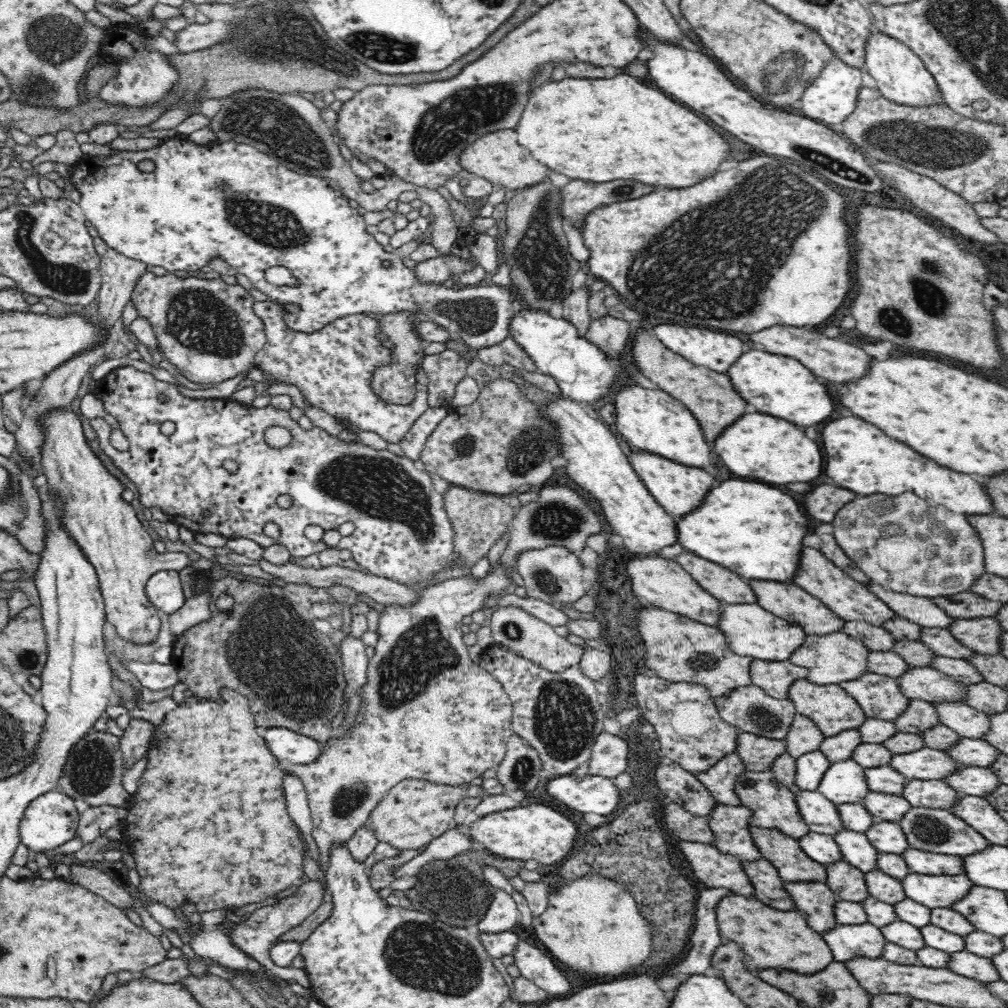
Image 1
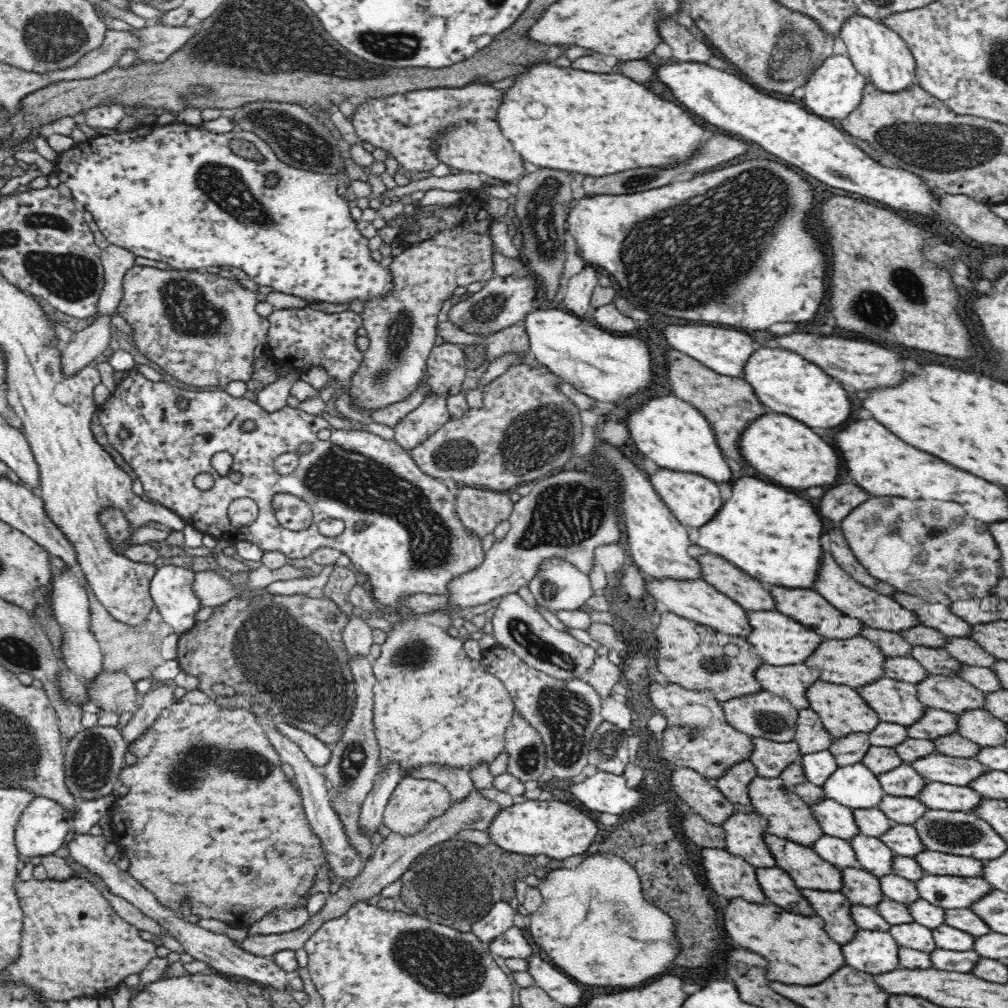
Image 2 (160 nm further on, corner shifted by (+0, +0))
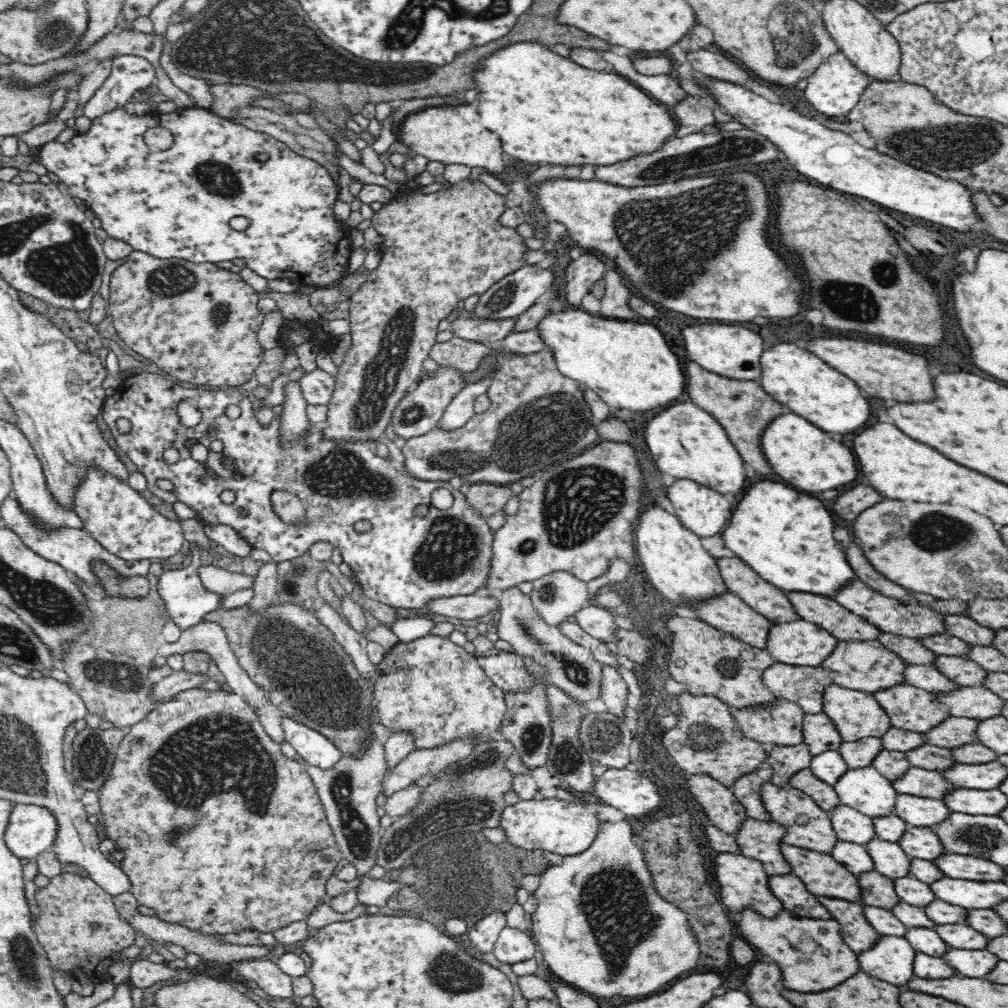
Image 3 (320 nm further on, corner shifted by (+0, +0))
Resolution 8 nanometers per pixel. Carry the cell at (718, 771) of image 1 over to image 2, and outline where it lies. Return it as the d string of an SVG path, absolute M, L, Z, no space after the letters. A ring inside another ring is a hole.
M751 760L735 764L722 778L714 780L720 792L734 805L736 812L756 811L752 804L748 785L758 776L757 768Z

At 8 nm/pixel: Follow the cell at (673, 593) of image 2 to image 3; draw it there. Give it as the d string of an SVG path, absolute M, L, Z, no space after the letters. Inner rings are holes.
M732 592L702 602L694 606L693 611L696 618L714 628L733 634L747 645L767 650L769 632L774 626L774 621L746 605Z

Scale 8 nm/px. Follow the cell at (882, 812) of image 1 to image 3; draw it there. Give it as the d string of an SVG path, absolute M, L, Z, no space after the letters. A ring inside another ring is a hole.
M899 794L894 813L908 825L934 827L945 821L953 813L953 810L950 810L947 803L940 799Z

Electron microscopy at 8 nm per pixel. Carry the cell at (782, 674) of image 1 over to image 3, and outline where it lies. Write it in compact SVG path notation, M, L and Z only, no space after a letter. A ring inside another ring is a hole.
M775 662L762 675L763 683L778 699L797 704L808 714L823 712L826 687L833 682L833 672L822 666L792 666Z

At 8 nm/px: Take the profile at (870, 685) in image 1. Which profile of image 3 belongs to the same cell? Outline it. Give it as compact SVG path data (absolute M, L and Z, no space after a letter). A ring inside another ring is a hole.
M904 683L890 687L873 694L880 706L888 713L891 726L910 732L926 734L935 726L938 726L944 719L952 717L945 704L937 698L938 695L927 690Z

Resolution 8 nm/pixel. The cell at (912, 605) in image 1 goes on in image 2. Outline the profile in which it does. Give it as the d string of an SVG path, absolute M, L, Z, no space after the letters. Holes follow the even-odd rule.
M899 592L892 597L902 607L912 610L926 626L931 626L949 637L971 637L972 624L968 624L945 603L930 603L924 597Z

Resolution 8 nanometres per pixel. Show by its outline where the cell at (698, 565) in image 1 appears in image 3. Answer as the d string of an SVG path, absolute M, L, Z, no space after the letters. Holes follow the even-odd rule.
M720 558L717 563L730 592L762 616L776 623L802 619L782 590L770 586L770 582L762 582L762 578L758 578L758 574L754 574L740 558Z

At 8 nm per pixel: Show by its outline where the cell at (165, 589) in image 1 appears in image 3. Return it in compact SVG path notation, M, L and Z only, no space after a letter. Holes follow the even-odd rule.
M193 545L186 566L182 570L164 572L159 578L158 592L168 607L169 616L183 631L198 624L200 618L205 618L208 614L219 610L224 599L221 594L205 588L197 574L197 568L200 565L198 546Z

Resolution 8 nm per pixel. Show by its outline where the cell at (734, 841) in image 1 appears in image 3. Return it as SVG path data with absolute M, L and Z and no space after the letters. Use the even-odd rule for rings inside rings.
M748 817L737 832L740 852L745 857L760 861L769 876L790 875L790 863L781 851L785 832L785 828L776 821Z

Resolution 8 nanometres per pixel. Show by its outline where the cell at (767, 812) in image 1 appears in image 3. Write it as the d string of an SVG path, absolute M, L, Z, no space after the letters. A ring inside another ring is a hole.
M767 782L762 785L761 797L771 818L785 828L784 843L831 855L831 850L839 841L836 836L837 832L832 826L829 812L822 810L809 794L794 788L792 785L779 787Z

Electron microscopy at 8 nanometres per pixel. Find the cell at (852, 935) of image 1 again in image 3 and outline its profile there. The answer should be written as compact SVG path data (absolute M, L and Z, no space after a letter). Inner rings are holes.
M883 935L870 950L858 953L858 962L862 971L870 976L904 988L904 984L915 976L914 959L917 954L906 937Z

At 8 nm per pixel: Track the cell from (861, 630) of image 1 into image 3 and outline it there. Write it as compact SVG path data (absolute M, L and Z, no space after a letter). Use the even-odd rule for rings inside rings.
M882 633L879 641L886 648L890 648L896 654L899 654L908 665L933 665L939 657L931 650L928 650L920 639Z

